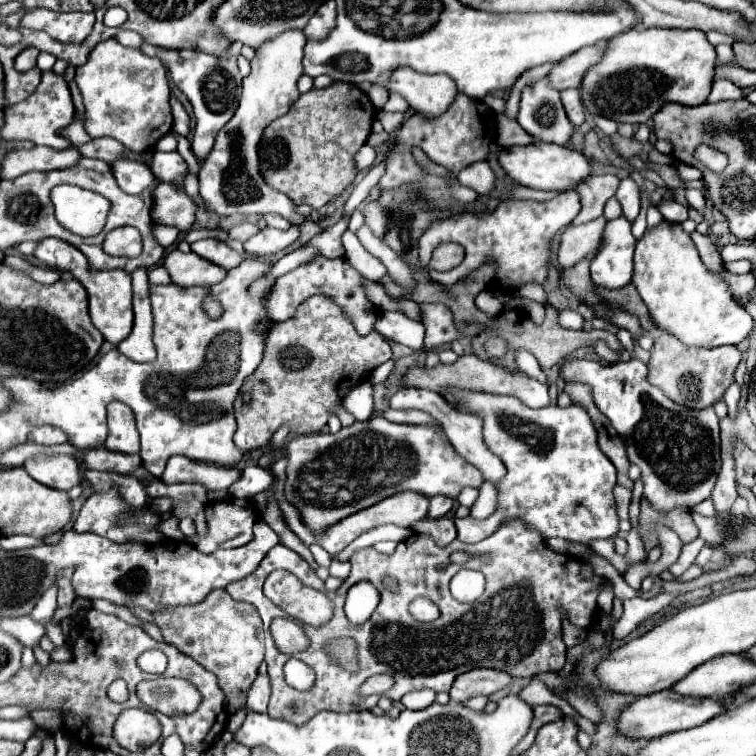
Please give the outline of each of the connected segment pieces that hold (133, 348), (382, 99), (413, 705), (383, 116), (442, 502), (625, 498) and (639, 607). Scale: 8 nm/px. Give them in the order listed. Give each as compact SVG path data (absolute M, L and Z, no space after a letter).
M138 268L132 274L132 288L134 288L134 328L126 340L118 344L118 350L136 362L150 362L156 356L152 344L152 328L154 318L150 310L148 298L148 270Z
M372 86L366 94L368 94L368 98L372 100L372 104L374 104L378 110L384 108L384 104L386 104L386 100L388 100L386 88L382 88L382 86Z
M418 690L418 692L410 692L406 694L400 702L410 708L410 710L420 710L420 708L426 708L434 702L434 696L436 692L434 690Z
M380 110L378 112L378 120L382 122L382 126L384 126L384 130L388 132L388 134L392 134L392 132L396 132L398 130L398 126L402 124L402 114L400 112L386 112L386 110Z
M434 496L430 498L430 510L428 510L428 518L442 518L452 510L452 500L446 496Z
M616 486L614 488L614 500L616 500L616 512L620 520L628 520L628 506L630 506L630 490Z
M658 594L654 598L632 598L624 602L624 614L622 614L618 624L614 626L614 638L624 638L630 634L644 618L664 610L670 602L674 600L672 594Z

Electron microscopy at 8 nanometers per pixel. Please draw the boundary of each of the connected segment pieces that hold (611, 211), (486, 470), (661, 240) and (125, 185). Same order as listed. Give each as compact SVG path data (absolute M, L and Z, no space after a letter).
M612 196L612 198L610 198L604 206L603 216L609 221L616 219L621 215L622 215L621 205L616 199L616 197Z
M400 388L400 390L392 396L390 406L392 406L392 408L416 408L416 410L428 412L428 414L444 428L444 434L446 434L446 438L450 440L450 444L454 446L454 450L456 450L464 460L468 460L470 464L474 464L474 466L482 472L484 480L492 482L492 484L498 488L502 476L506 476L506 466L504 466L504 462L486 446L484 436L482 436L482 420L480 420L480 418L476 418L474 414L456 412L454 408L450 408L450 404L446 404L446 400L444 400L438 392L420 390L420 388Z
M662 222L654 230L646 230L636 242L632 284L642 296L652 322L686 346L714 348L722 344L740 344L754 328L754 320L732 296L724 276L710 274L690 234L686 234L680 224Z
M120 160L118 164L114 164L112 170L118 186L128 194L140 194L144 188L150 188L154 184L154 174L146 164L138 164L134 160Z

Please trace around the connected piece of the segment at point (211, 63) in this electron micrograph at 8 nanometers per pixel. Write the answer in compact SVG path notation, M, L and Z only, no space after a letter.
M146 42L142 44L144 54L162 56L168 62L172 82L186 94L186 98L190 100L190 104L194 108L196 128L194 128L194 136L192 136L192 152L200 162L206 160L206 156L210 154L210 148L214 144L214 136L234 116L234 112L238 108L238 92L242 86L242 76L240 76L236 60L240 56L240 48L242 48L242 44L234 42L228 48L226 56L212 56L212 54L200 52L200 50L164 50L164 48L150 46Z

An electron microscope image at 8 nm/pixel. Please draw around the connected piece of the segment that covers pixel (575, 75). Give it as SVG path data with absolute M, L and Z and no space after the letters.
M604 42L594 44L594 48L582 48L582 52L574 52L574 56L568 56L566 60L560 60L554 64L554 68L548 72L550 86L554 90L566 90L566 88L580 88L580 80L590 68L590 64L596 64L602 56Z

